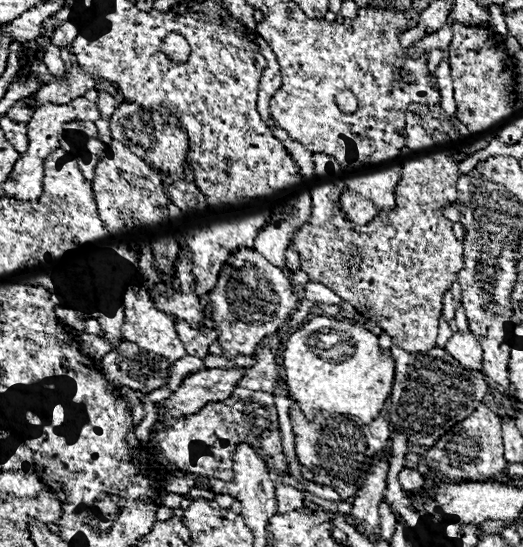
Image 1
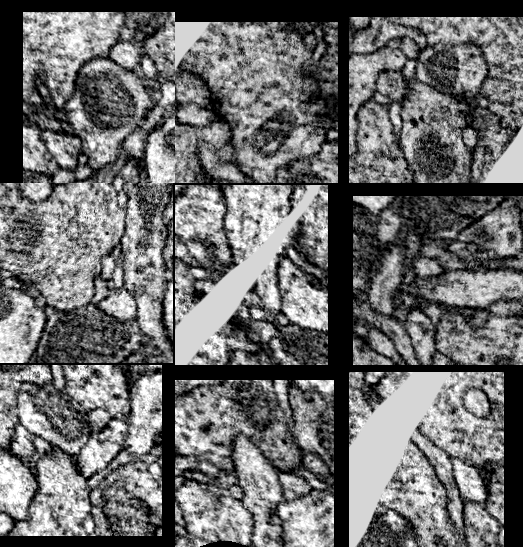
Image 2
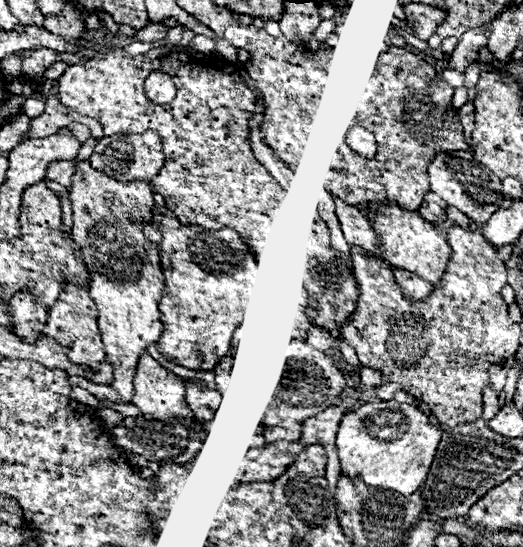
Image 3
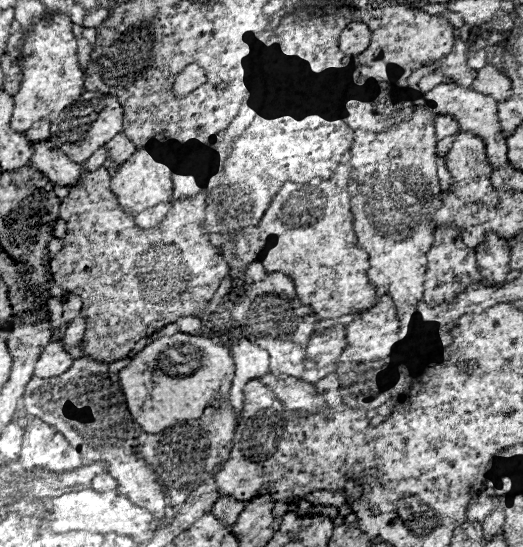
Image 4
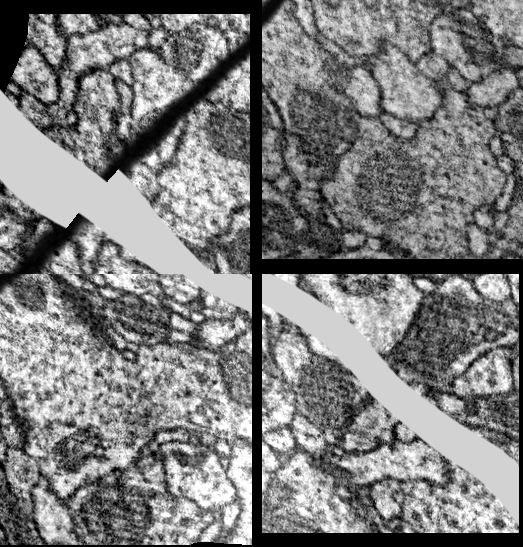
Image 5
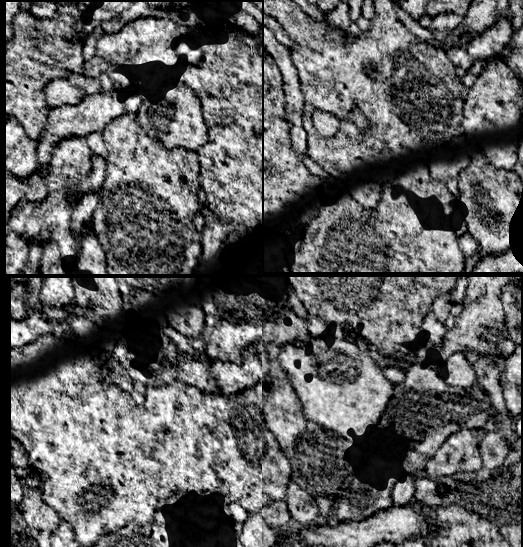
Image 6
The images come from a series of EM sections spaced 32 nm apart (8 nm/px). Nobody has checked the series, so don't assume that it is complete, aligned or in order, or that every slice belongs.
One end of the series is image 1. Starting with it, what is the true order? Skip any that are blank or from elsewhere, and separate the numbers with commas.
1, 2, 3, 4, 5, 6

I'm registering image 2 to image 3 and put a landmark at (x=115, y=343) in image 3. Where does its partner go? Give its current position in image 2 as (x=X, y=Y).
(x=241, y=238)

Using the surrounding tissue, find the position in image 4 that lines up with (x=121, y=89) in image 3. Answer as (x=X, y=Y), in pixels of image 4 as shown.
(x=391, y=39)

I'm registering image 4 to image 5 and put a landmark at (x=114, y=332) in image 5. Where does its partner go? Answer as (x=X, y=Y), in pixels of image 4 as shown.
(x=391, y=398)

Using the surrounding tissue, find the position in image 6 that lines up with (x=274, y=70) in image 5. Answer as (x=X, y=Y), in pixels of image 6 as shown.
(x=268, y=203)

